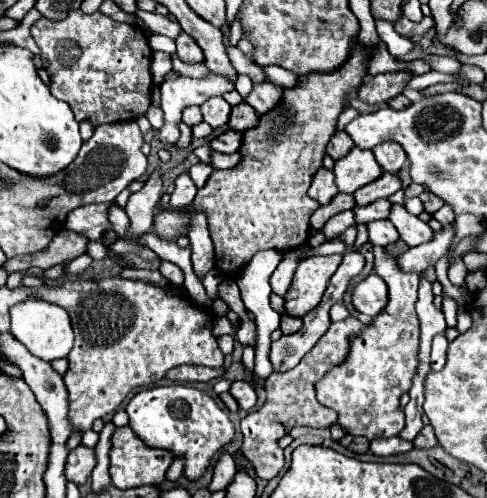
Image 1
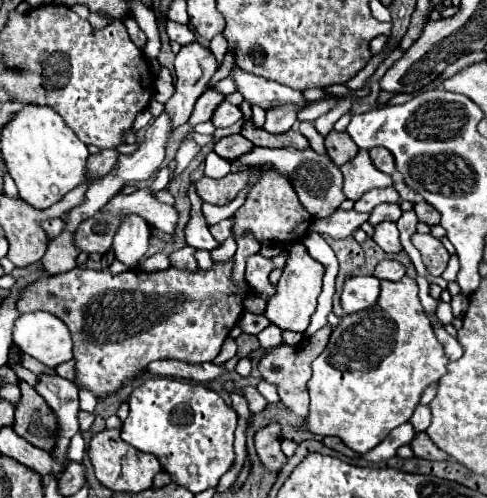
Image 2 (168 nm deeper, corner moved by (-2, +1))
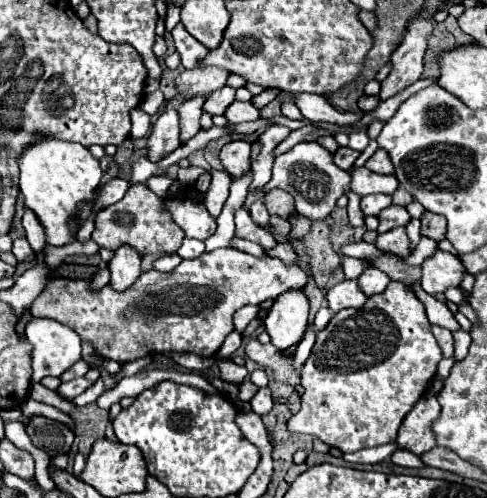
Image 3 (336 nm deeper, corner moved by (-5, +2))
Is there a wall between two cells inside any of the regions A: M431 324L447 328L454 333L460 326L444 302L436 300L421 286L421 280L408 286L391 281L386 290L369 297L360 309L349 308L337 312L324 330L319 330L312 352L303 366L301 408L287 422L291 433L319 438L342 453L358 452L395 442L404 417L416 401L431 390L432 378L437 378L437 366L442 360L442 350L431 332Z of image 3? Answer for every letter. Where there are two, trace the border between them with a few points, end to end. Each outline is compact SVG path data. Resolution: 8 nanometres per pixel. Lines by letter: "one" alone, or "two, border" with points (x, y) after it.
A: two, border (411, 286), (410, 288), (422, 303), (426, 317), (431, 323)

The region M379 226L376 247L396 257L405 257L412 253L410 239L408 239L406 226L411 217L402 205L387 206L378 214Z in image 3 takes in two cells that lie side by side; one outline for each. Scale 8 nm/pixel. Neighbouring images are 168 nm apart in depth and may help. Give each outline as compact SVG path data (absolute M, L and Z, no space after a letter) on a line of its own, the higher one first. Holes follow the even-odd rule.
M402 205L387 206L378 214L379 226L377 231L379 234L387 232L397 227L406 227L411 221L411 217L406 208Z
M397 227L382 234L378 233L376 247L396 257L405 257L412 253L410 239L408 239L406 227Z

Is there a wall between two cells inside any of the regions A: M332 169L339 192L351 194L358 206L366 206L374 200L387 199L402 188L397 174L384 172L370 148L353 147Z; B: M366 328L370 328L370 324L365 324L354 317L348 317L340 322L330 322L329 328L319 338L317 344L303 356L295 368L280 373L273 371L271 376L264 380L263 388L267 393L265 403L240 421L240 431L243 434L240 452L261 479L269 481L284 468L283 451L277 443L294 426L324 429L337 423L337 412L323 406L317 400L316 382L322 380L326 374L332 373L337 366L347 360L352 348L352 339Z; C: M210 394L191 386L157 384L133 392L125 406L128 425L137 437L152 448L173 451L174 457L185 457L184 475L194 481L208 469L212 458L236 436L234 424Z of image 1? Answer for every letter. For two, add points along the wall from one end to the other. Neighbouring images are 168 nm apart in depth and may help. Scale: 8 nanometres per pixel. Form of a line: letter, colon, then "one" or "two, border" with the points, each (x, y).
A: two, border (383, 170), (375, 179), (359, 187), (353, 194)
B: one
C: one

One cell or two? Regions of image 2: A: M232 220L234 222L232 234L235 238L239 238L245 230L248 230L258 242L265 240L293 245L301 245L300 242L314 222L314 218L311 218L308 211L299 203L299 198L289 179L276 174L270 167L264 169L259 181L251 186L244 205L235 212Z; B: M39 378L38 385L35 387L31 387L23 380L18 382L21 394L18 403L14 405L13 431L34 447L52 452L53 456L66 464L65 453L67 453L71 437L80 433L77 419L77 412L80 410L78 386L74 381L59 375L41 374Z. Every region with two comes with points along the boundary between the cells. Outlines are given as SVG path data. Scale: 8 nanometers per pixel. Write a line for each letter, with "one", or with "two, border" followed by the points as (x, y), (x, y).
A: one
B: two, border (34, 387), (34, 390), (57, 416), (57, 421), (60, 425), (60, 434), (52, 452)

